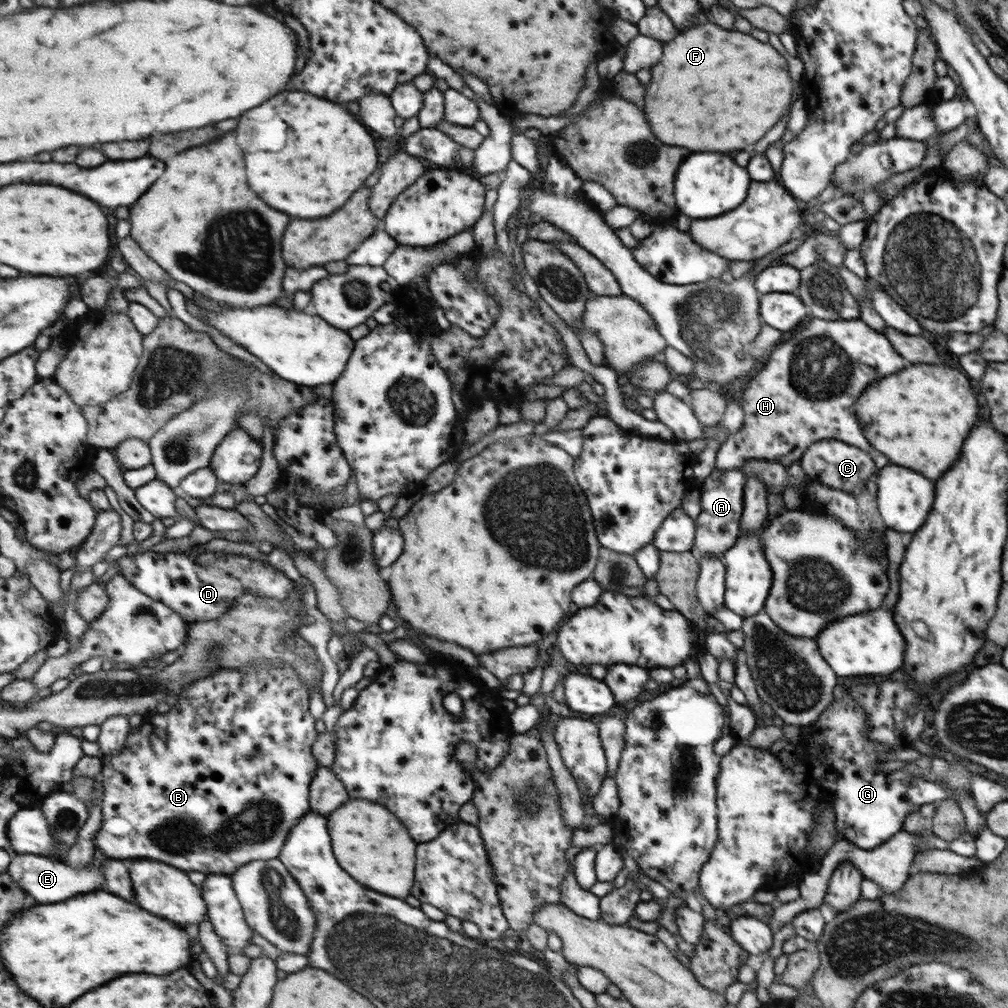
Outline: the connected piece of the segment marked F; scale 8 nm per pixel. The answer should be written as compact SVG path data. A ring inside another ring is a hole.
M702 21L689 29L678 31L669 44L663 43L658 62L649 69L651 82L644 90L643 110L647 110L647 120L651 122L651 130L655 130L655 138L665 144L677 144L693 152L743 150L747 144L761 140L791 104L793 82L787 74L783 56L769 44L763 44L749 34L741 34L734 28L723 29L714 23Z

